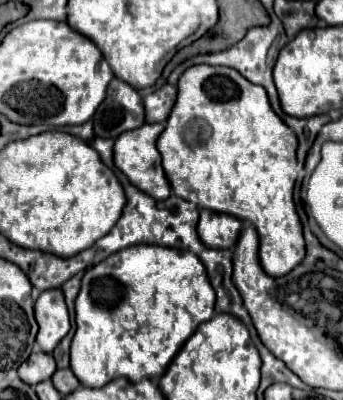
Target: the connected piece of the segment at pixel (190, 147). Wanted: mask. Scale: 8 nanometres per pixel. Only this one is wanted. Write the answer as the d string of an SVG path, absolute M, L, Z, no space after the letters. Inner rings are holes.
M198 64L198 66L190 66L178 80L178 96L176 96L176 102L174 102L174 108L166 120L166 128L164 132L158 136L158 152L162 156L162 168L166 172L166 178L170 182L170 188L172 192L186 200L186 202L192 202L196 204L198 208L208 208L208 210L214 210L214 212L224 212L224 214L230 214L238 220L248 220L256 226L258 230L258 236L260 236L260 250L258 250L258 256L260 256L260 264L264 268L264 272L272 278L278 278L278 276L286 276L294 266L298 266L304 258L304 236L302 236L302 224L300 224L300 218L296 214L296 208L294 208L294 200L292 200L292 190L294 190L294 182L296 182L296 176L298 176L298 170L296 170L296 138L294 138L294 132L278 118L278 114L270 108L270 102L268 102L268 96L266 96L266 90L262 86L256 86L252 82L248 82L238 70L234 68L226 68L226 66L210 66L210 64ZM187 126L191 126L191 130L187 131L200 131L196 134L206 136L212 136L208 141L184 141L182 140L182 132Z

